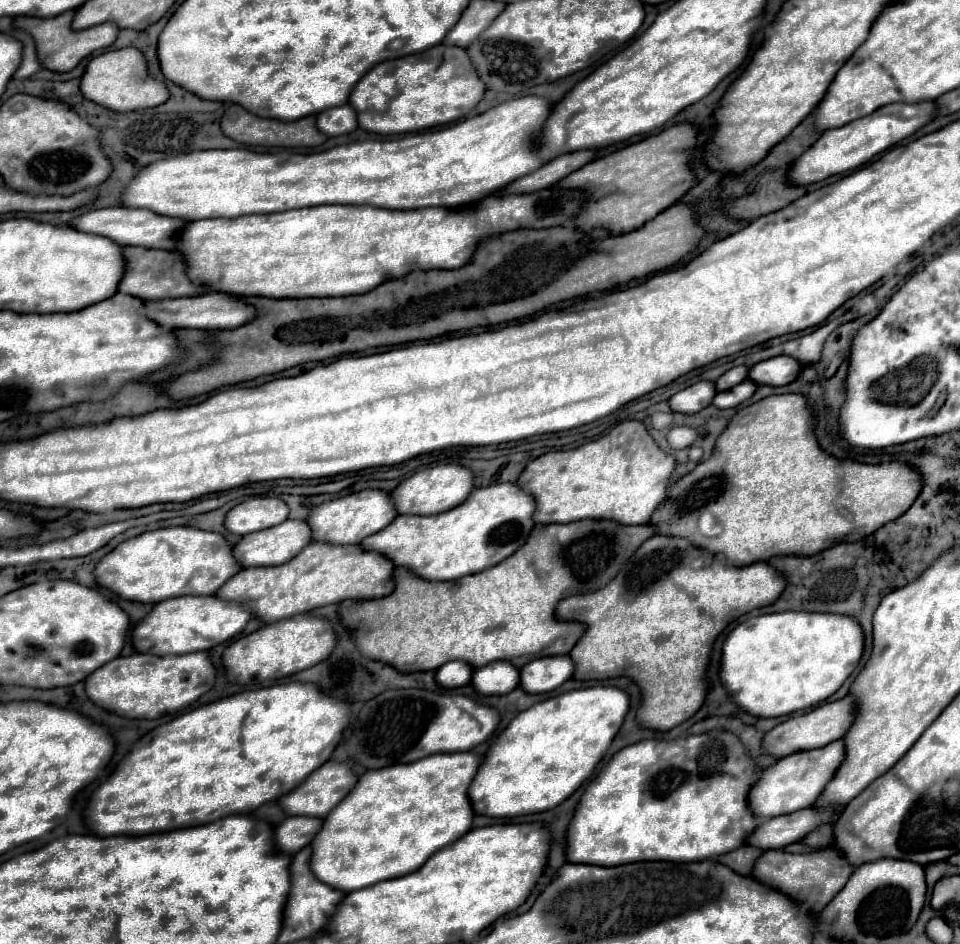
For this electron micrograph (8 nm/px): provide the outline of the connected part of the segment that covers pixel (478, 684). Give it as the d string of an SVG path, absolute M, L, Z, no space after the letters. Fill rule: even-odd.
M510 661L488 663L474 671L472 675L474 687L482 695L506 695L520 685L518 669Z

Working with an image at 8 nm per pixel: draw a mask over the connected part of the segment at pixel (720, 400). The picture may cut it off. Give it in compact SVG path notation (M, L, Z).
M744 381L744 383L736 385L736 387L728 389L728 391L720 391L720 393L714 397L712 403L714 403L718 409L738 407L738 405L742 405L744 401L748 401L748 399L754 395L756 387L758 387L758 385L752 383L752 381Z

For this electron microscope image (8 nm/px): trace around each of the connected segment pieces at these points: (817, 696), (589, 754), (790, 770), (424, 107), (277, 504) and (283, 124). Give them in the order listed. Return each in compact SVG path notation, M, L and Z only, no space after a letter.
M782 611L742 621L722 645L720 677L730 697L756 717L810 709L834 695L864 653L864 629L852 615Z
M618 687L572 689L516 715L494 739L468 791L478 815L518 817L554 809L582 787L604 759L630 711L630 695Z
M838 739L822 749L798 751L788 757L782 757L774 767L764 769L750 791L750 807L754 815L760 819L770 819L776 815L786 815L804 807L812 807L812 803L816 803L824 787L832 781L832 777L840 769L844 755L846 755L844 741Z
M436 45L416 55L388 59L372 67L350 95L358 113L358 125L370 133L400 135L432 129L468 115L482 99L486 87L480 83L464 47Z
M250 497L236 505L226 515L226 529L236 535L248 535L254 531L262 531L274 525L280 525L288 519L290 507L280 497Z
M230 105L222 117L222 133L238 143L244 145L264 145L264 147L318 147L322 145L328 137L320 135L316 131L316 117L308 115L298 121L278 121L278 119L264 119L258 115L252 115L240 105Z

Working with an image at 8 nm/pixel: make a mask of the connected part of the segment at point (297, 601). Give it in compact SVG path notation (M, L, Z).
M310 543L294 559L274 567L248 567L218 589L218 597L236 601L254 609L264 623L308 613L344 599L386 597L394 587L394 563L376 551L356 547L328 547L328 543Z

